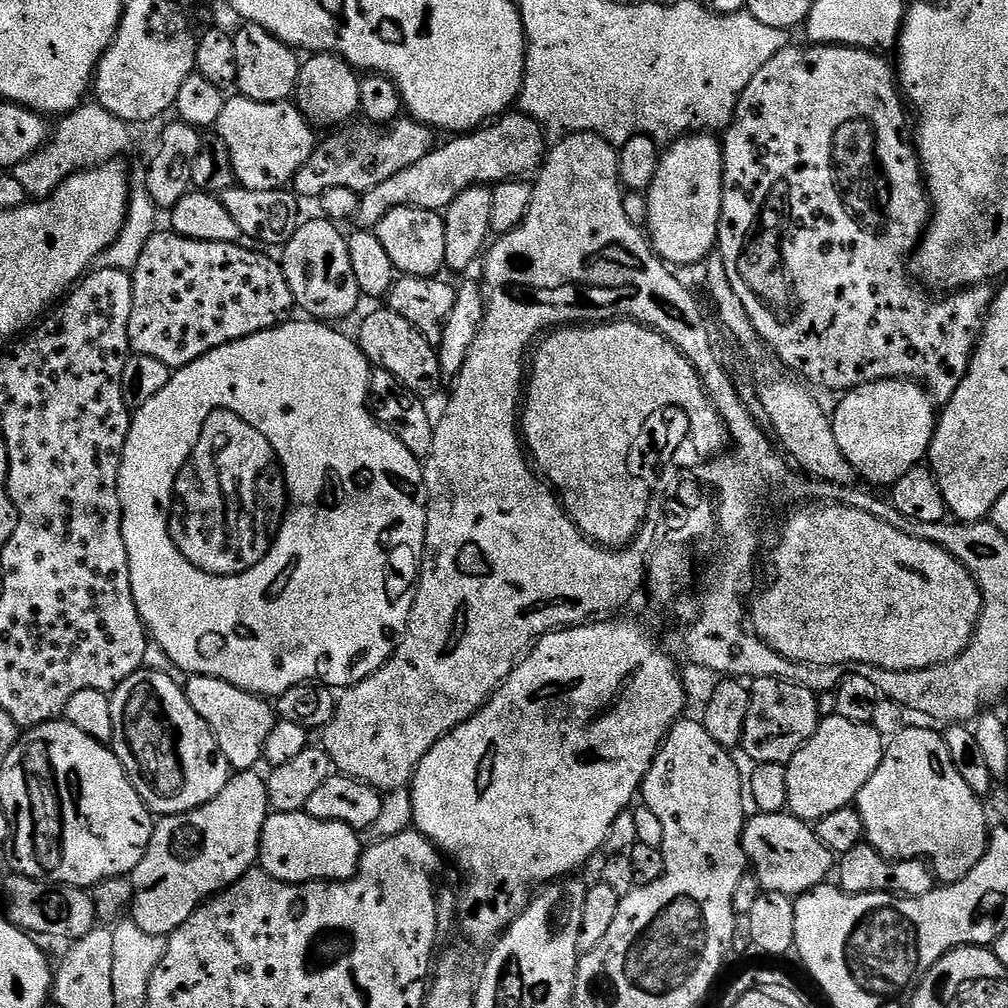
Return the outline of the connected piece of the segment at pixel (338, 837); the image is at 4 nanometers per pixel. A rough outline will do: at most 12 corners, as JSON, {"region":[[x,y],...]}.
{"region":[[272,812],[259,867],[287,884],[348,880],[361,833]]}

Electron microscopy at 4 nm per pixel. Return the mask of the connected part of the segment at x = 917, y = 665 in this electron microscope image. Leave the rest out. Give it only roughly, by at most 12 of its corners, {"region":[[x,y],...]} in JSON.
{"region":[[849,504],[800,506],[751,631],[800,664],[962,655],[976,577]]}

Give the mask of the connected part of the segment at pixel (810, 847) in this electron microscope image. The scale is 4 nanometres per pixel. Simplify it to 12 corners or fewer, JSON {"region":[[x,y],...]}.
{"region":[[756,812],[744,859],[761,889],[797,897],[834,872],[807,820]]}

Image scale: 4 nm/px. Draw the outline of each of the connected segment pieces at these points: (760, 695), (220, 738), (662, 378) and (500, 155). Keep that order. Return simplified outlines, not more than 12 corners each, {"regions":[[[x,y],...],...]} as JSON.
{"regions":[[[751,681],[742,752],[788,765],[820,725],[817,693]],[[213,676],[183,689],[233,773],[264,760],[265,697]],[[620,318],[535,345],[518,420],[589,540],[619,550],[646,494],[624,476],[640,413],[724,420],[691,362]],[[519,110],[363,193],[354,224],[440,212],[463,191],[535,173],[546,133]]]}

